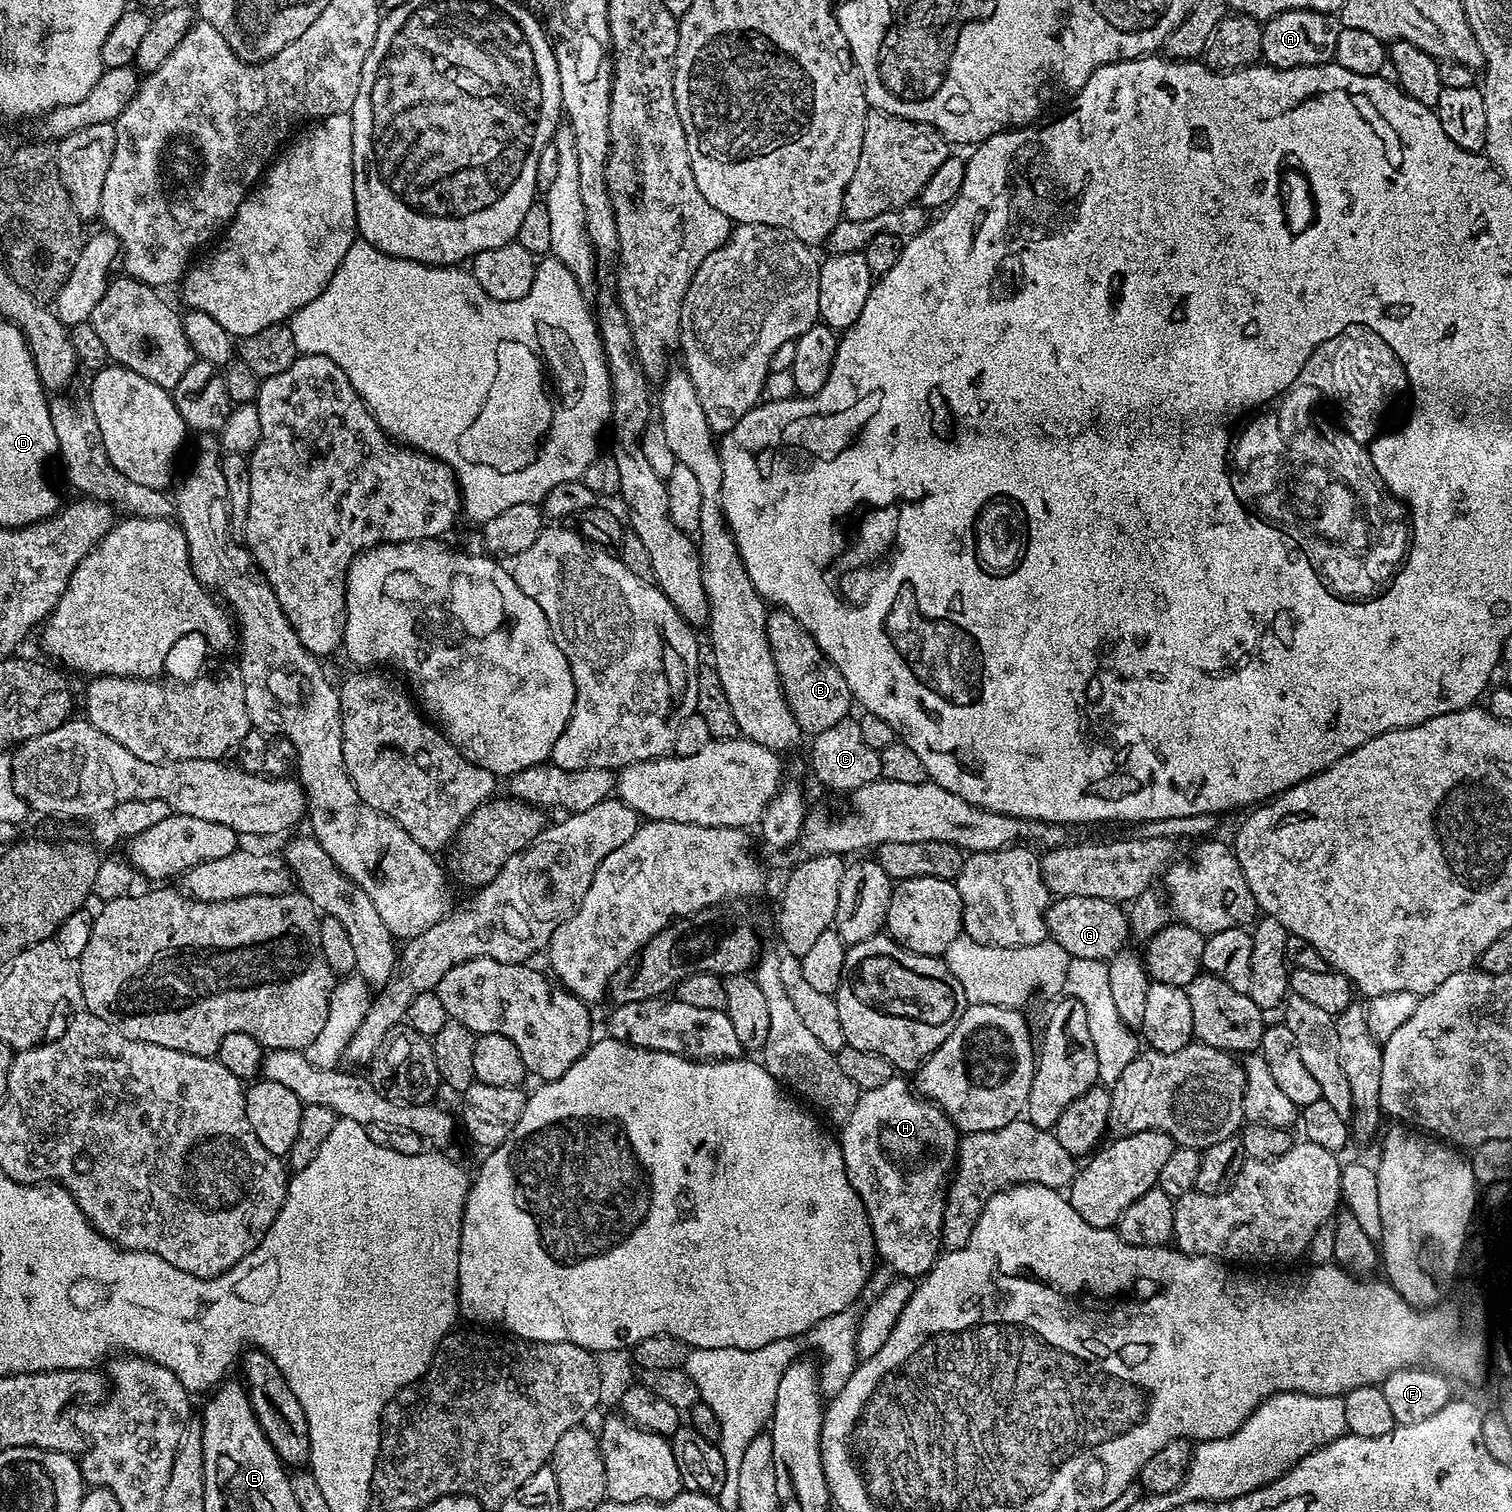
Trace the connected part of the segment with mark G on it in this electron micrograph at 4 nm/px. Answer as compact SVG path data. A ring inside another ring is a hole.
M1061 896L1053 899L1044 911L1044 921L1049 937L1066 950L1074 959L1098 959L1107 961L1125 947L1126 912L1119 903L1106 898L1082 898ZM1122 908L1122 909L1120 909Z

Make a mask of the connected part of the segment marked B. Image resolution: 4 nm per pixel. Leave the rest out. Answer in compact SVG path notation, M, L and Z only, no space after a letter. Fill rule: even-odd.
M783 610L769 611L766 638L770 642L770 654L774 656L784 697L801 733L814 737L851 713L848 711L854 708L854 701L850 686L846 686L846 678L842 678L842 674L824 657L818 642L814 642L812 635L791 614Z

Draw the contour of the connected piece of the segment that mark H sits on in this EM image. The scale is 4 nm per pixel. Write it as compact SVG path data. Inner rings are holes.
M893 1074L880 1086L863 1089L856 1104L843 1117L844 1129L838 1132L846 1174L862 1198L862 1206L872 1227L877 1257L885 1260L896 1276L923 1278L938 1259L942 1248L940 1231L944 1221L946 1181L953 1171L958 1147L958 1129L937 1104L920 1095L900 1074Z

